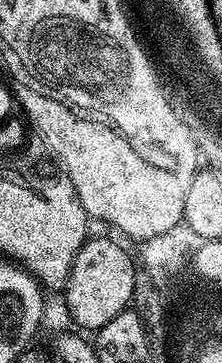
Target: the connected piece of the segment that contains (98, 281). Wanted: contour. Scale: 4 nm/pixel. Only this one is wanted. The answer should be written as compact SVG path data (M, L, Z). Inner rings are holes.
M112 237L85 241L75 256L68 286L63 291L65 302L69 305L72 325L98 330L119 312L130 309L133 290L138 287L133 254L125 251Z

